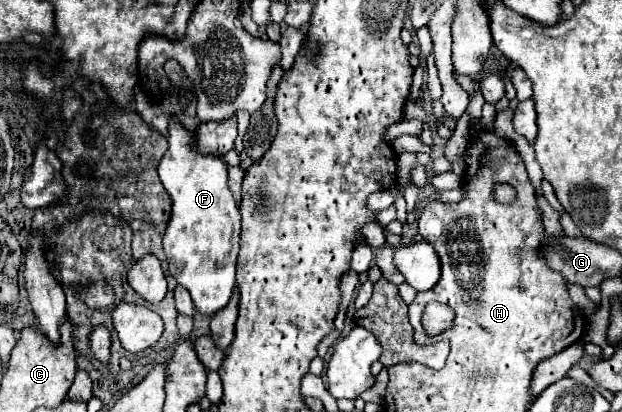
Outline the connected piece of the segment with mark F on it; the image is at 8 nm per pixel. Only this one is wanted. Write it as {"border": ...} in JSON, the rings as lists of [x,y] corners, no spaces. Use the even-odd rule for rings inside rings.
{"border":[[[170,119],[168,125],[168,151],[158,165],[158,175],[172,197],[172,217],[164,235],[164,253],[168,257],[170,275],[184,285],[194,305],[204,315],[214,315],[218,309],[226,307],[236,285],[236,257],[240,245],[240,211],[228,189],[228,163],[218,155],[202,155],[196,151],[196,133],[188,131],[180,121]]]}

